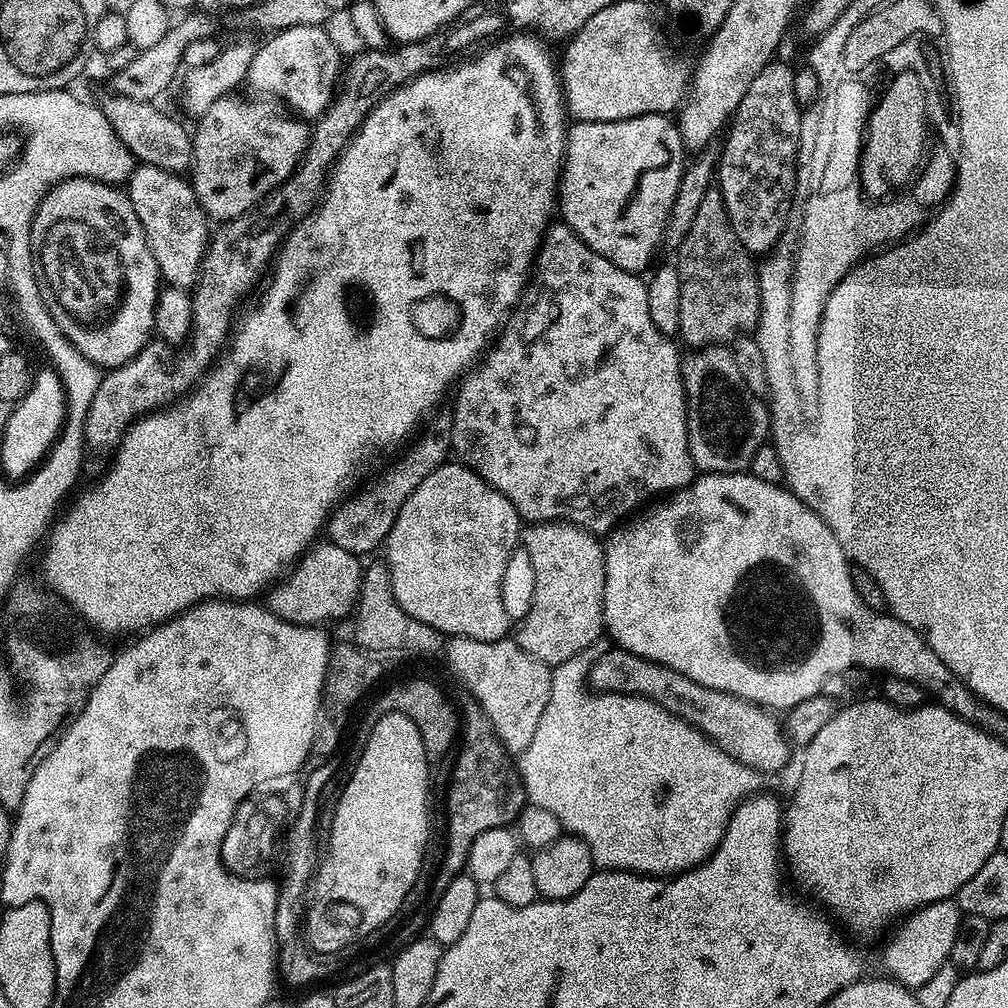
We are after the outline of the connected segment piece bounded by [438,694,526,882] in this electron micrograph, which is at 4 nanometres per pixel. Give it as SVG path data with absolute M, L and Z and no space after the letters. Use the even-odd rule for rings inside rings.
M467 694L461 697L459 707L462 709L463 723L465 720L472 729L465 736L463 733L460 753L459 748L455 753L456 769L452 772L452 789L448 792L448 828L456 832L456 841L452 848L445 850L444 860L442 856L442 863L438 868L438 876L444 882L453 880L465 871L468 851L478 834L511 825L519 818L526 803L524 784L520 780L517 765L502 746L491 724L485 721L480 703Z

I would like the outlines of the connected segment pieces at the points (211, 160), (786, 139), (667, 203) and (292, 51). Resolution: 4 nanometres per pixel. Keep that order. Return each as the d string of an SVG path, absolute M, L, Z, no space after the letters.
M238 95L218 98L195 121L192 137L190 183L202 210L216 222L233 220L253 211L260 201L292 177L308 148L310 128L303 119L256 116L255 106Z
M773 59L771 64L766 65L758 74L758 78L750 82L750 90L746 90L746 98L742 98L727 129L728 141L723 141L722 144L718 161L718 187L722 202L726 206L730 226L734 234L738 234L738 242L742 242L742 246L746 246L746 250L753 254L768 254L772 251L783 232L788 211L793 205L796 153L802 115L802 105L794 94L795 77L793 65L788 65L783 59Z
M651 112L645 116L635 116L634 118L626 118L618 122L594 122L593 120L581 120L573 123L566 132L566 143L564 146L563 163L560 170L558 183L558 212L562 215L563 223L568 224L578 234L578 238L582 238L582 242L586 242L598 254L602 254L602 258L606 258L610 262L614 262L614 266L618 266L627 272L637 274L643 273L643 268L652 260L652 255L656 252L656 247L661 247L664 238L664 227L668 221L670 214L670 206L674 206L674 198L678 194L678 182L684 173L684 165L686 163L686 149L682 138L680 137L680 129L675 119L669 118L667 115Z
M311 24L294 26L269 35L265 39L268 41L257 47L254 58L250 62L247 87L250 86L256 92L265 92L268 96L277 96L278 99L285 100L296 111L293 113L301 117L323 116L342 80L340 48L332 41L328 30L327 27Z

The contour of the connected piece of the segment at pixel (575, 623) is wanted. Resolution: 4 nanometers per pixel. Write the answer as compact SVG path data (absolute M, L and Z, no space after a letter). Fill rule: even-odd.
M551 520L545 524L529 523L522 532L522 548L528 551L532 563L532 605L524 621L517 628L515 625L514 639L526 654L555 666L585 652L605 631L604 546L578 524Z

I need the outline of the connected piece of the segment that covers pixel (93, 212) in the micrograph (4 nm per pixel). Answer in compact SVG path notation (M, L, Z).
M75 176L53 186L34 214L32 258L38 290L46 310L54 318L61 334L91 364L101 370L117 368L130 362L130 358L149 343L162 281L127 191L84 176Z

